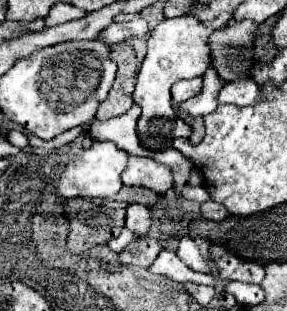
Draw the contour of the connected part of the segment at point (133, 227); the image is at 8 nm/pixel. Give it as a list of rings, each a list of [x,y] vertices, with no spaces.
[[[129,204],[127,206],[127,224],[131,232],[145,234],[149,232],[151,224],[147,224],[147,206],[145,204]]]

